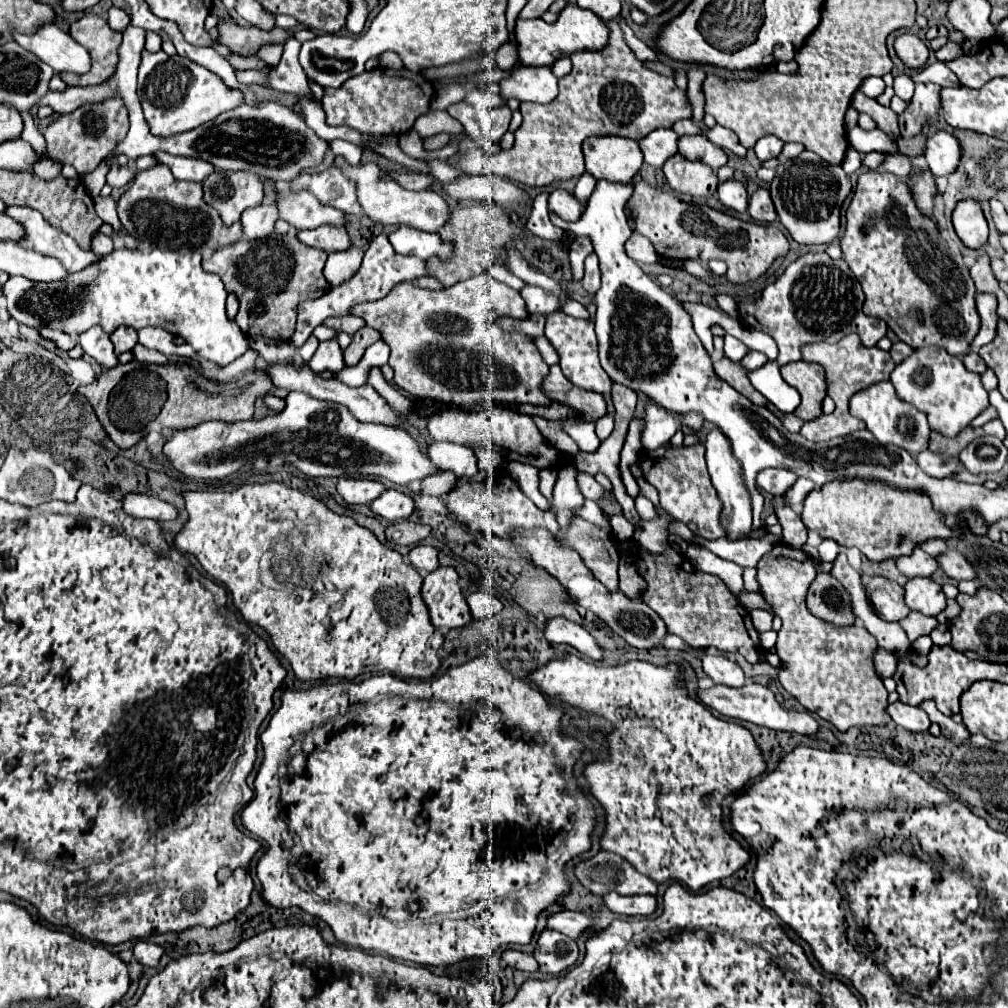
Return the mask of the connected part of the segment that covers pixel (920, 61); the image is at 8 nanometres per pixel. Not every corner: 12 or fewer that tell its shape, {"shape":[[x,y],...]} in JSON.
{"shape":[[913,34],[895,40],[895,52],[913,70],[923,68],[927,44]]}

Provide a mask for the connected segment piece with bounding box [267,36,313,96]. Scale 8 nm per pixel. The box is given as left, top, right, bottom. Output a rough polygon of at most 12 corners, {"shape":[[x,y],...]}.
{"shape":[[293,36],[283,42],[279,64],[267,72],[271,88],[313,96],[297,60]]}

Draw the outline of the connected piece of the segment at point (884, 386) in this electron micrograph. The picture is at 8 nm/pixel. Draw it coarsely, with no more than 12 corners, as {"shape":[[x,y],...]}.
{"shape":[[891,382],[851,396],[849,410],[879,444],[915,456],[927,448],[927,416]]}

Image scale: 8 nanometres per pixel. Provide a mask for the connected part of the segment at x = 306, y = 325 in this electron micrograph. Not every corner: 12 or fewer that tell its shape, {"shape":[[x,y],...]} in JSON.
{"shape":[[387,236],[371,240],[359,272],[299,306],[289,344],[299,352],[325,318],[385,298],[425,276]]}

